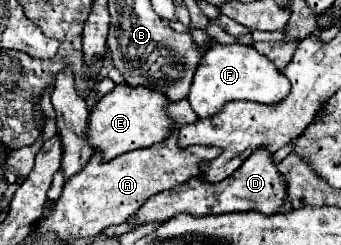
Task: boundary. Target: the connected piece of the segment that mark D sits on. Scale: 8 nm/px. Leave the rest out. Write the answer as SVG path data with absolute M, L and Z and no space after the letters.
M256 149L256 153L252 153L252 157L248 157L232 177L226 177L220 183L190 179L188 183L172 191L164 191L158 193L156 197L150 197L130 221L144 225L152 221L168 221L178 213L192 213L204 217L204 215L220 215L220 213L258 211L264 215L274 215L278 211L292 209L288 205L286 191L288 189L284 185L284 175L278 171L278 163L274 163L274 153L268 153L268 149Z

